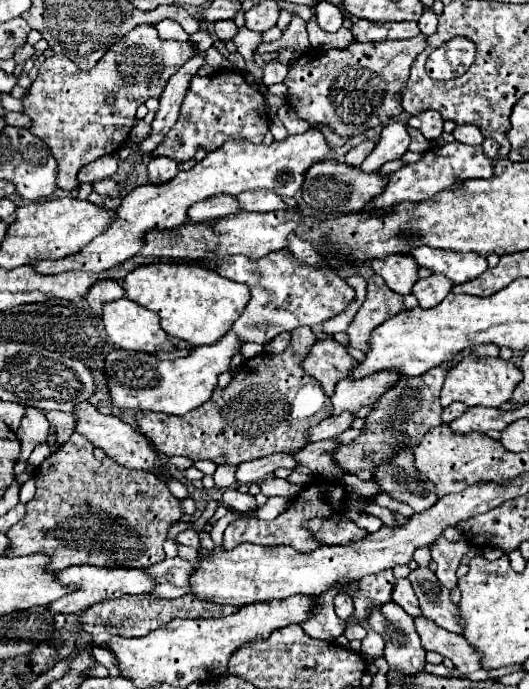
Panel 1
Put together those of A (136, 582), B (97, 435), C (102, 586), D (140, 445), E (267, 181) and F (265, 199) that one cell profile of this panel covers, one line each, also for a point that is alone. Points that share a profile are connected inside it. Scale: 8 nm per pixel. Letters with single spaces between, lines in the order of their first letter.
A C
B D
E
F

